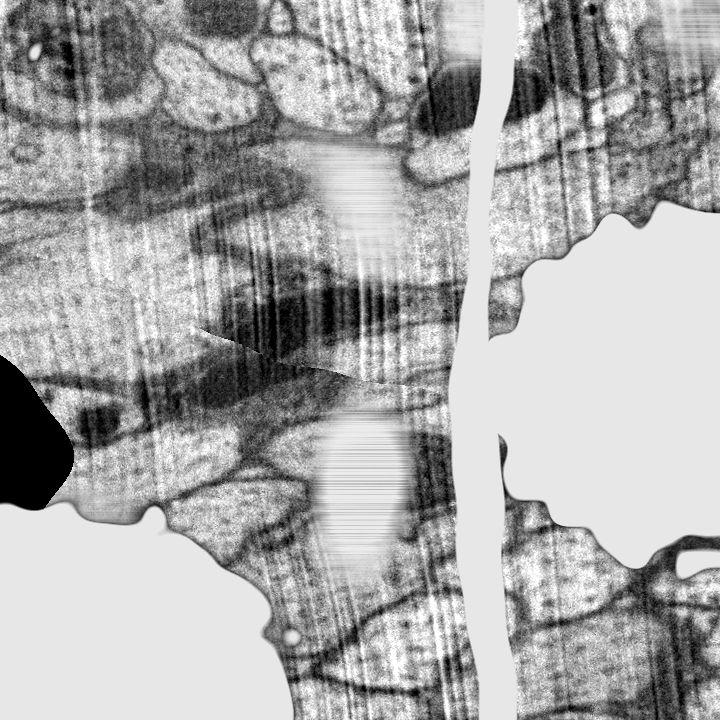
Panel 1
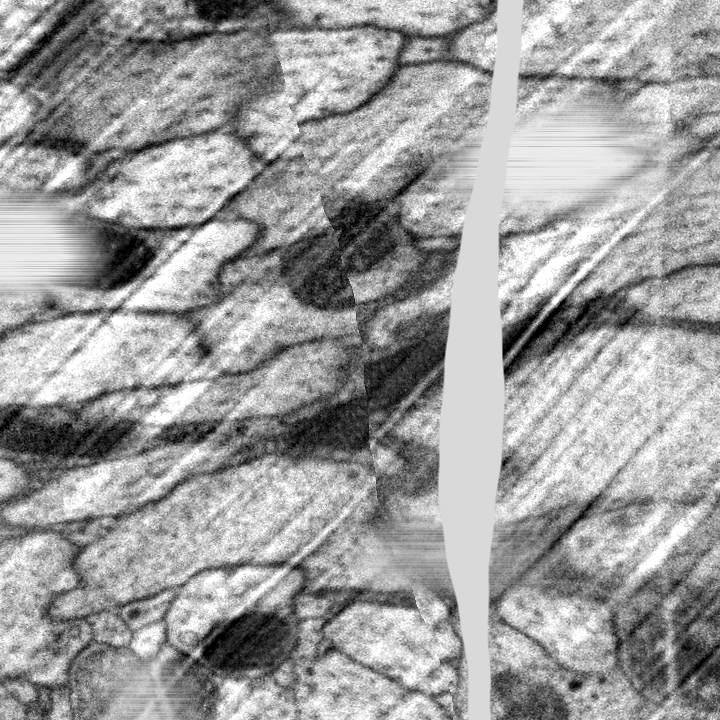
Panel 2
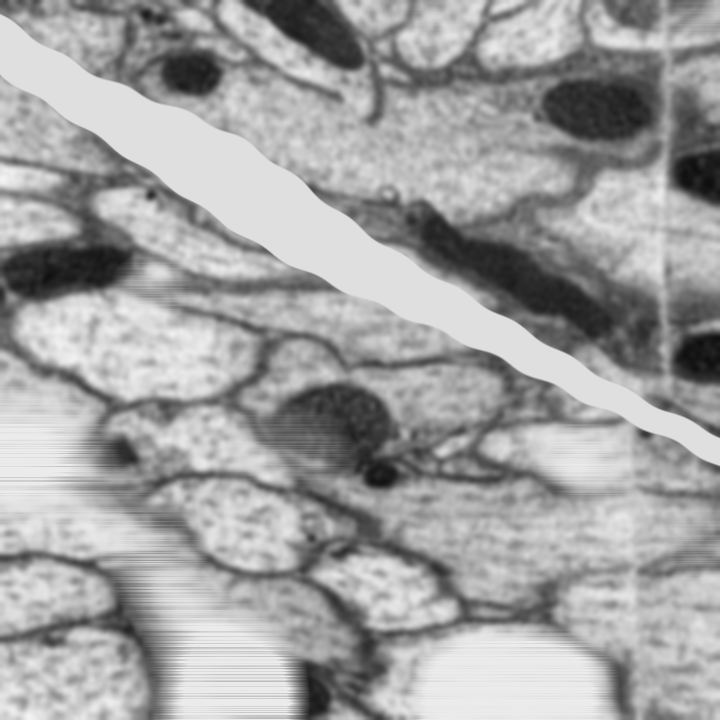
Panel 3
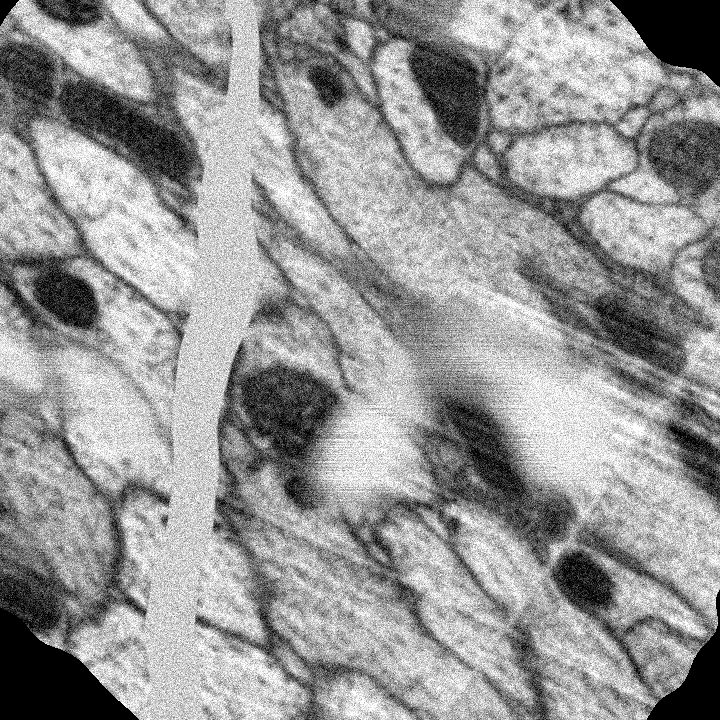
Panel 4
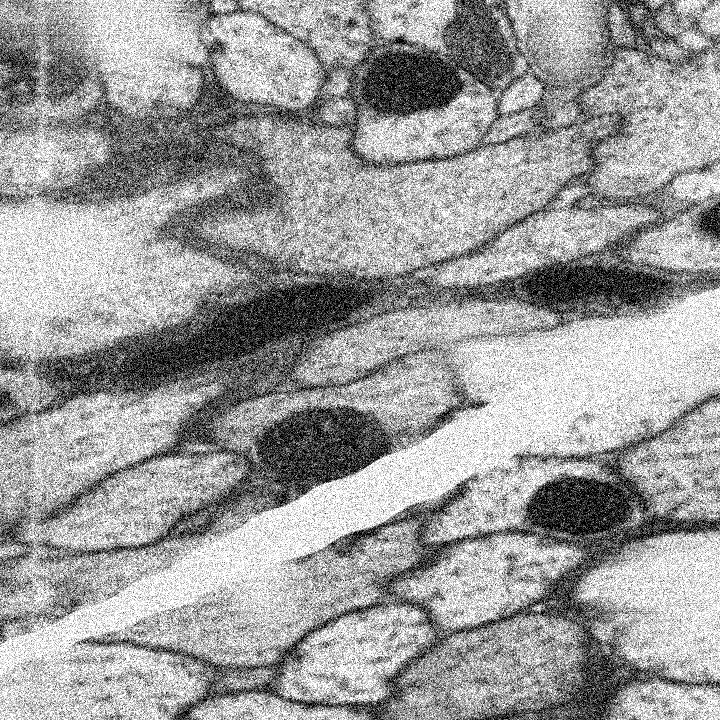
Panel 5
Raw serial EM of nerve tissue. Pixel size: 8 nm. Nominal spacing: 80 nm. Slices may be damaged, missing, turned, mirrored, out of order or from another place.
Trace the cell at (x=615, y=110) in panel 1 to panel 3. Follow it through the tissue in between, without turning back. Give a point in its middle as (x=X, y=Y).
(x=196, y=23)

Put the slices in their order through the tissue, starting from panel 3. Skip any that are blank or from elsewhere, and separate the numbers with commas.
3, 4, 1, 5, 2

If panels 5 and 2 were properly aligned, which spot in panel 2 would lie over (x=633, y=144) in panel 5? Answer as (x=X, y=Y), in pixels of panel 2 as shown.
(x=47, y=583)

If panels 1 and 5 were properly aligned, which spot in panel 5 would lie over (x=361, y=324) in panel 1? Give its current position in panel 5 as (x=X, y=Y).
(x=314, y=322)

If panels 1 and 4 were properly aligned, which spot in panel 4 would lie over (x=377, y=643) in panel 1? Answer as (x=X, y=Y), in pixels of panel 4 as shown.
(x=217, y=572)

